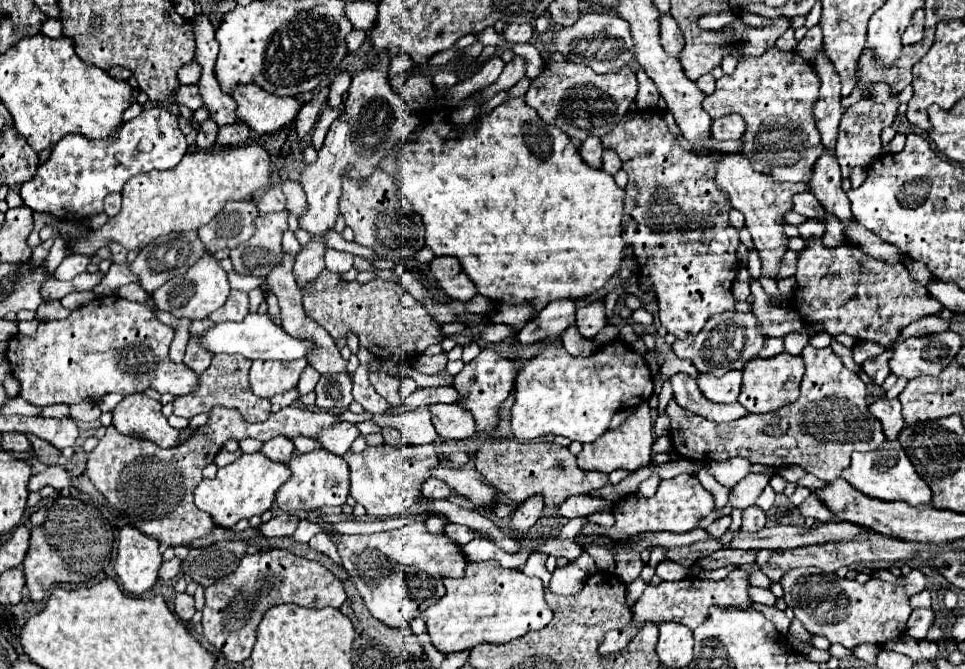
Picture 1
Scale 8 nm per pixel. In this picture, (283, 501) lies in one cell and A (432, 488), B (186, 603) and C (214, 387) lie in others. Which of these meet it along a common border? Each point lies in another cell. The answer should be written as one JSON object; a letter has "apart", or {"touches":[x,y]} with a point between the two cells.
{"A":"apart","B":"apart","C":"apart"}

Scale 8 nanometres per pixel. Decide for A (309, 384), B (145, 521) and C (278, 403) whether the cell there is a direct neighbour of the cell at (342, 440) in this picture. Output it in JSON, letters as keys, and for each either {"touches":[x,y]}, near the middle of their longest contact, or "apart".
{"A":"apart","B":{"touches":[327,427]},"C":"apart"}

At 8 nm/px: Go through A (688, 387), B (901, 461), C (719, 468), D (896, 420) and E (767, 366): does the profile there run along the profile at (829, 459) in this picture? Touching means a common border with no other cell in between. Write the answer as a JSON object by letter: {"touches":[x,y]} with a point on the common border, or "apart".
{"A":{"touches":[698,414]},"B":{"touches":[861,451]},"C":{"touches":[731,458]},"D":{"touches":[878,420]},"E":{"touches":[790,403]}}

